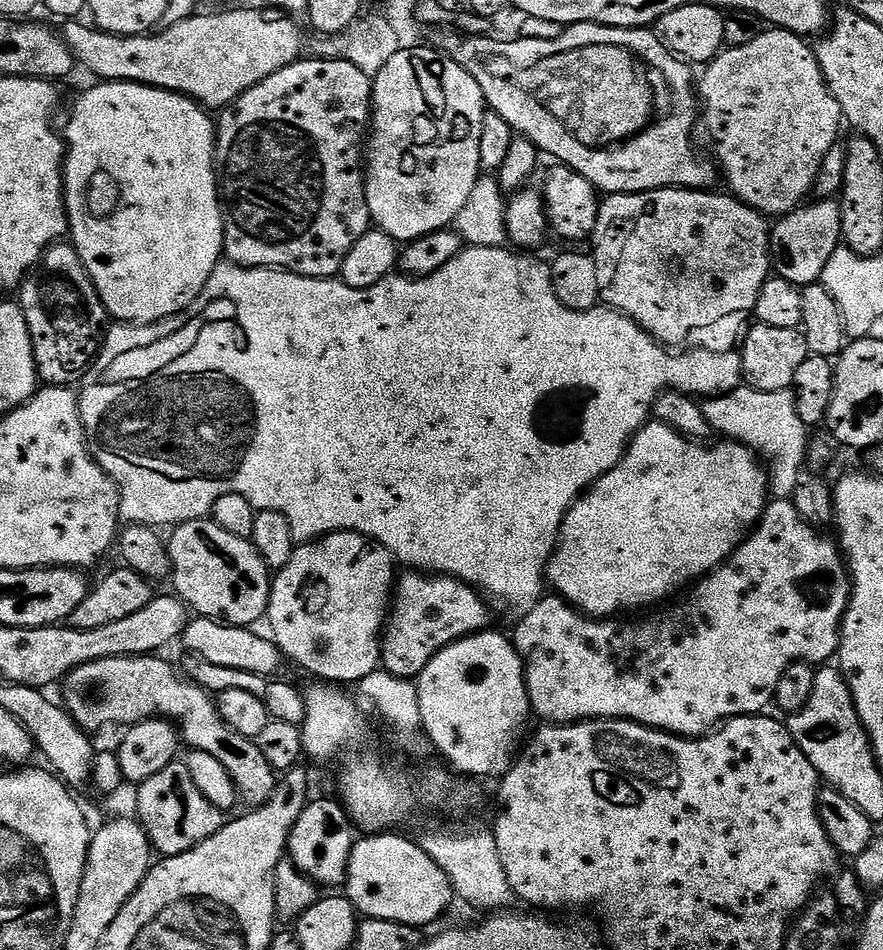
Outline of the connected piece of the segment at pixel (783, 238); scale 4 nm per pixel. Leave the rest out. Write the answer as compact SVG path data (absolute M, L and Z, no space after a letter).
M820 198L815 202L817 204L809 203L807 206L795 208L793 212L787 212L770 228L772 271L786 282L797 286L812 283L815 285L819 282L822 270L826 270L826 262L830 262L834 250L842 244L842 214L839 203L832 198Z

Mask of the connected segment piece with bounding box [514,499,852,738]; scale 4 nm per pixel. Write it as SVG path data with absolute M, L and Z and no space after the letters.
M773 499L771 503L765 507L764 514L760 518L759 524L752 529L750 535L745 539L744 543L736 549L736 553L732 555L731 560L726 564L720 565L716 571L711 572L709 576L705 576L703 580L699 581L687 593L688 601L685 604L680 604L677 608L668 608L665 612L657 614L653 620L636 620L633 624L619 624L619 619L616 618L589 618L582 612L576 611L571 604L567 604L566 601L560 599L555 594L545 595L538 603L534 606L534 610L523 613L519 617L520 625L516 628L516 636L514 635L514 643L516 649L520 652L520 657L524 659L526 665L526 675L528 677L528 697L532 703L533 713L538 717L541 716L541 721L549 724L578 724L581 720L632 720L636 724L641 724L647 728L657 728L660 732L670 732L674 736L686 736L689 738L699 738L715 729L717 725L726 720L733 720L736 716L754 716L765 711L764 708L767 704L771 705L776 699L776 691L778 690L778 678L782 678L782 674L786 674L786 670L792 664L806 663L813 666L823 665L825 662L837 655L840 646L840 626L844 622L844 613L848 611L848 597L852 595L852 581L850 579L850 568L846 563L845 557L842 555L837 541L835 539L827 540L824 534L821 534L817 529L813 528L812 525L802 519L798 514L798 510L792 505L791 499Z

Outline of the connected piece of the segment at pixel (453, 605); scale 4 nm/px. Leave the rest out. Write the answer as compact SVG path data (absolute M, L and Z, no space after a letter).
M405 571L395 581L394 603L382 633L380 662L383 671L403 680L415 681L422 670L426 670L430 658L446 646L463 636L485 631L492 620L488 608L489 601L481 593L453 576Z

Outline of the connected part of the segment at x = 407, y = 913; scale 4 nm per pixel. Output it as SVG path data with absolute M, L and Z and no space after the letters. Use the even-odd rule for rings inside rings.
M372 834L353 843L346 895L361 917L402 922L411 928L424 930L454 901L452 883L438 862L434 862L434 858L430 858L415 839L407 840L396 835L400 834Z

